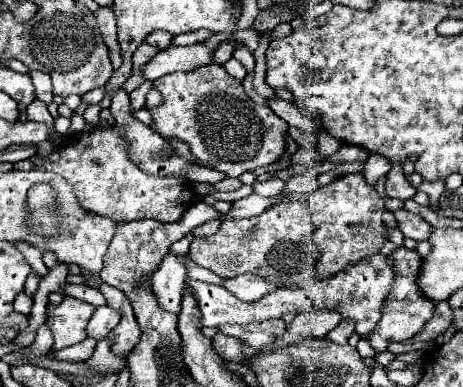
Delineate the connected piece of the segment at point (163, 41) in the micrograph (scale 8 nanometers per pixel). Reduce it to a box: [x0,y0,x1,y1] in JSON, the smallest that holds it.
[145,31,173,49]

